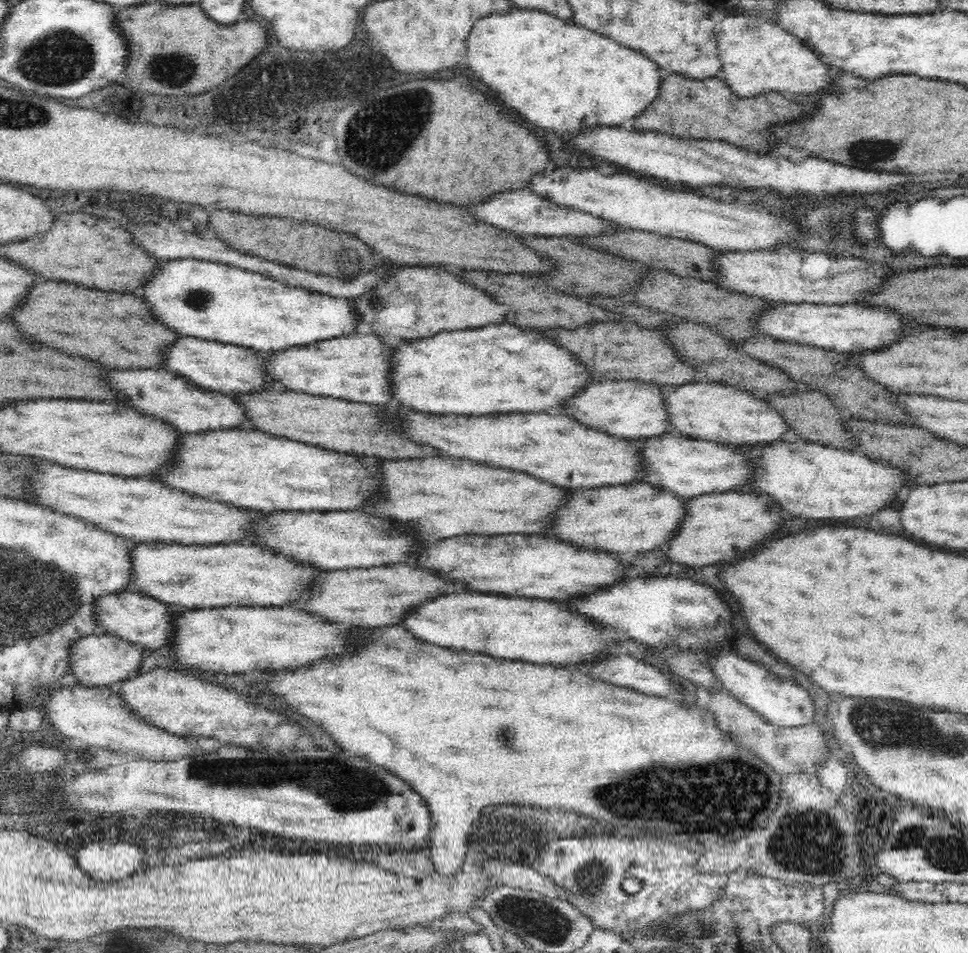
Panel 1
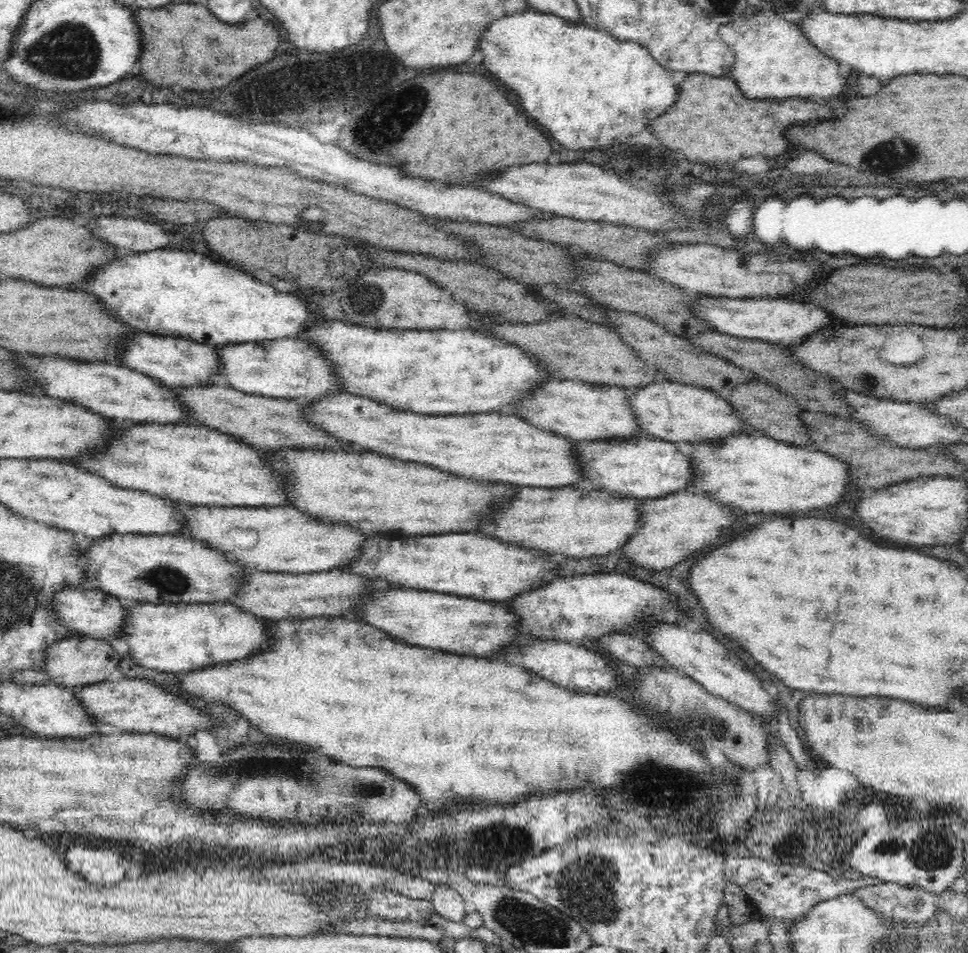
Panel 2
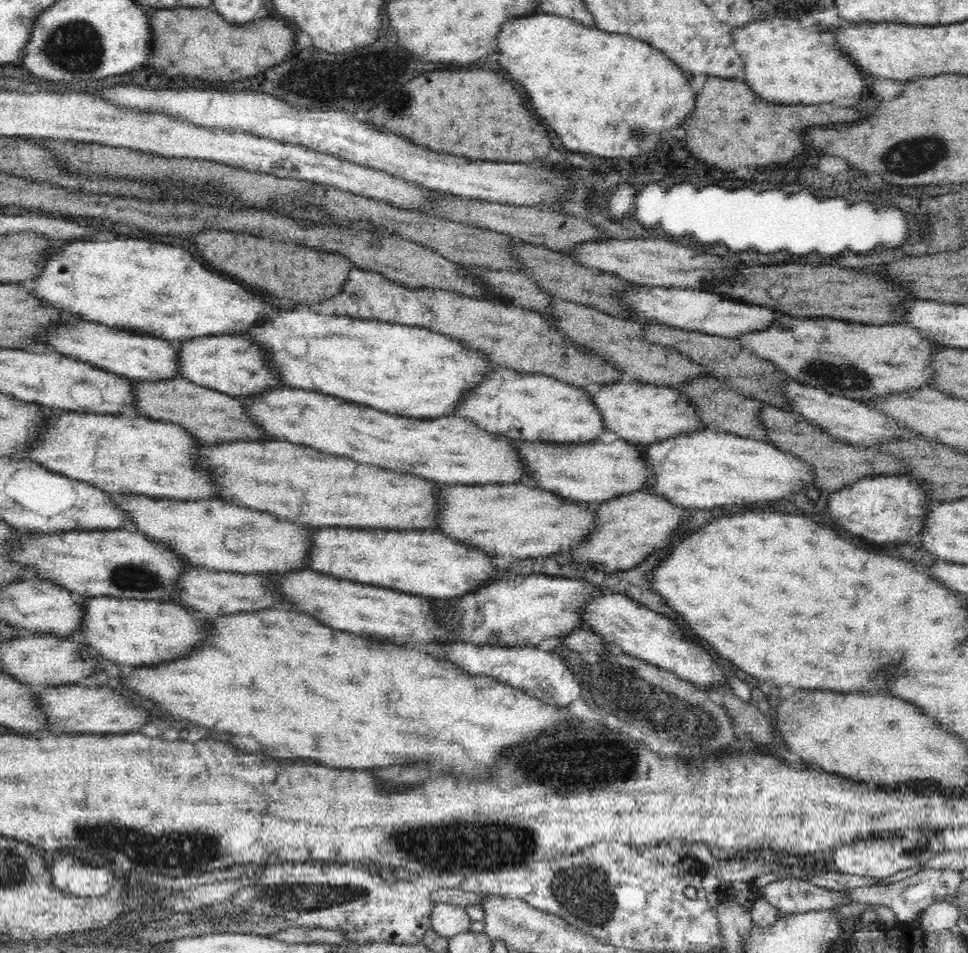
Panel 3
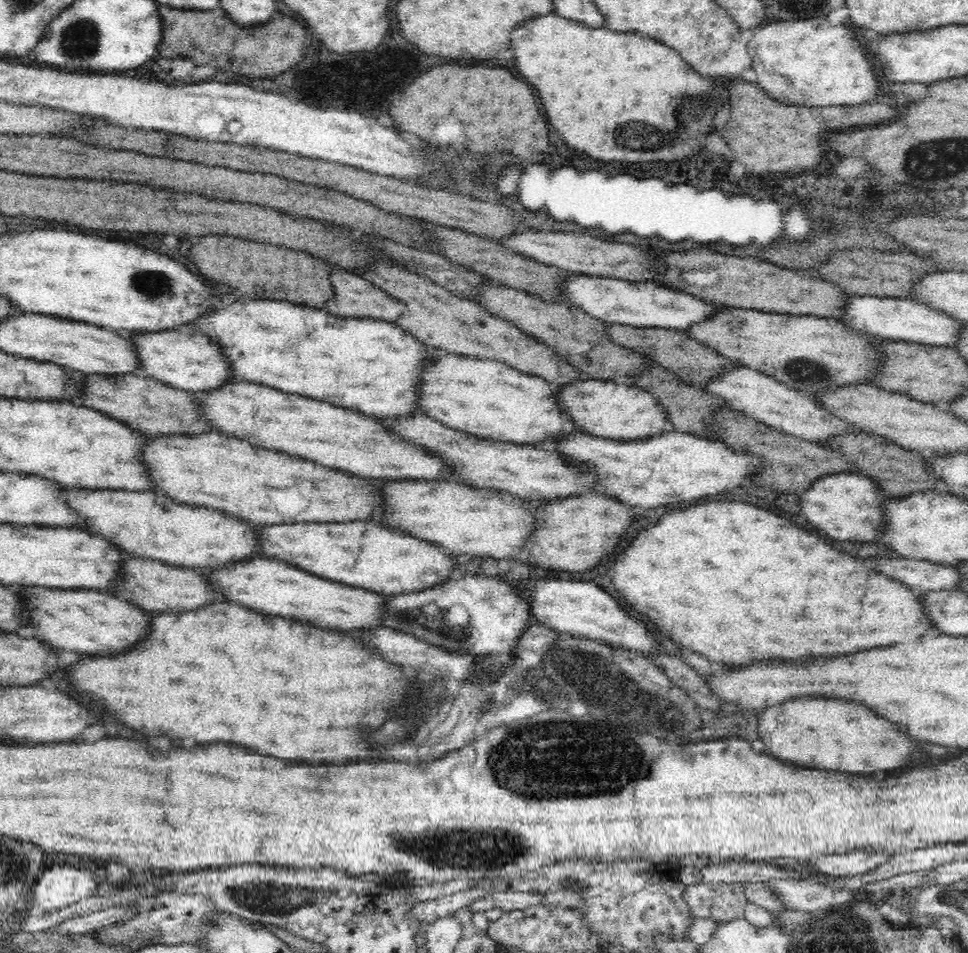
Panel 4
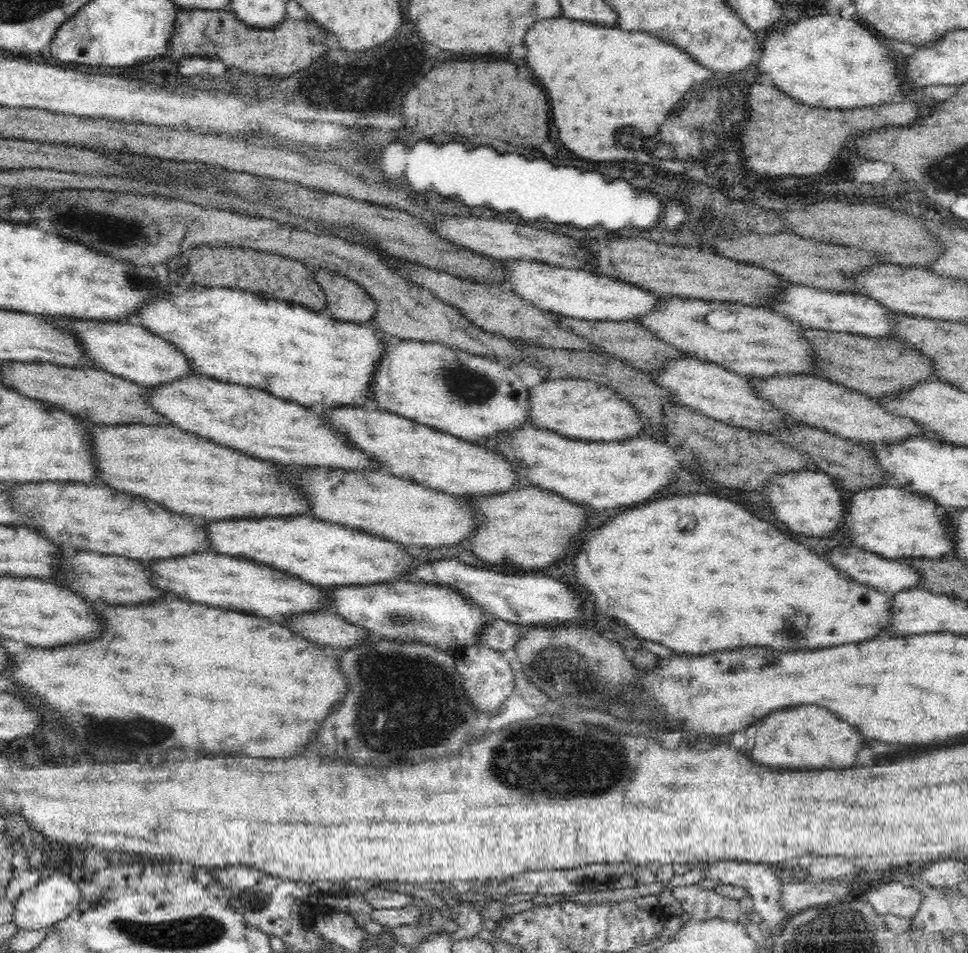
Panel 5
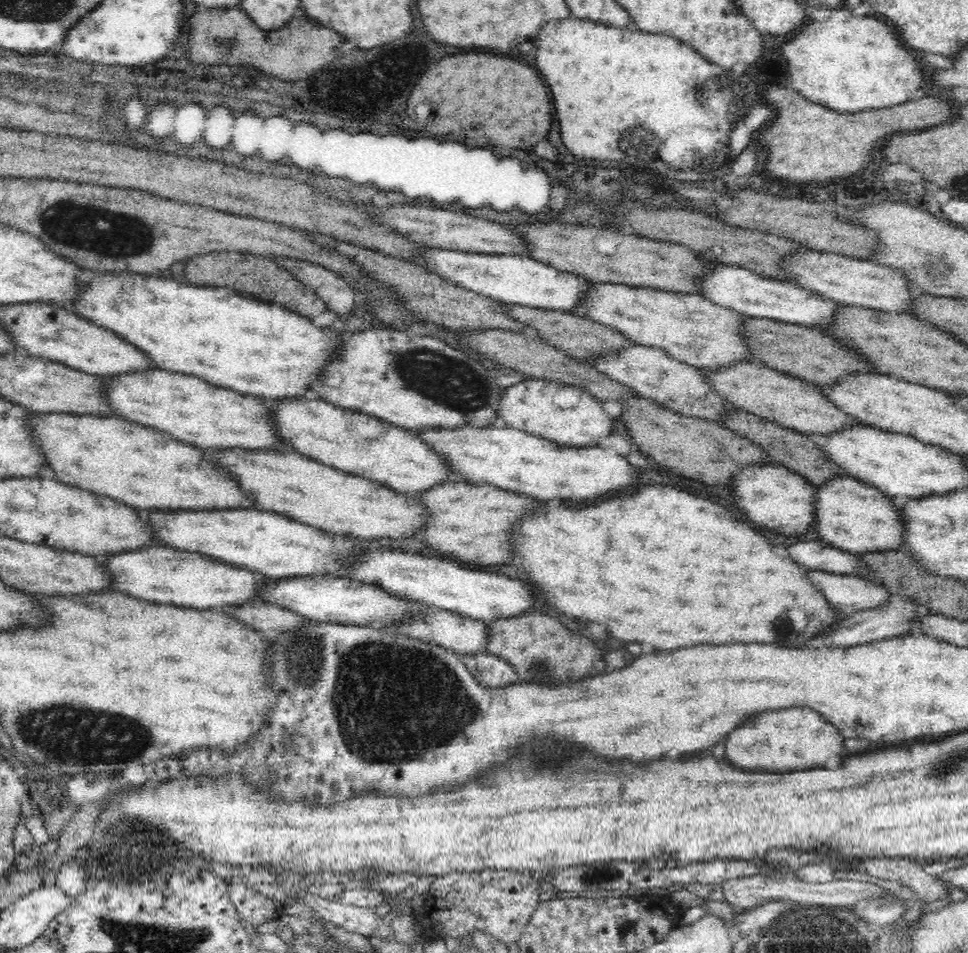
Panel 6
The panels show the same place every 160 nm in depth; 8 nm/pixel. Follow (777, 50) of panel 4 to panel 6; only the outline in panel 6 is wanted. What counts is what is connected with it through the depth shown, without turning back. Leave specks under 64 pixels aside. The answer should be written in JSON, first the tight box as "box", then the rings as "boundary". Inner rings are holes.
{"box":[780,9,920,112],"boundary":[[[840,9],[824,22],[812,22],[780,48],[794,90],[806,100],[836,112],[860,112],[906,102],[920,86],[920,70],[898,38],[880,20],[856,18]]]}

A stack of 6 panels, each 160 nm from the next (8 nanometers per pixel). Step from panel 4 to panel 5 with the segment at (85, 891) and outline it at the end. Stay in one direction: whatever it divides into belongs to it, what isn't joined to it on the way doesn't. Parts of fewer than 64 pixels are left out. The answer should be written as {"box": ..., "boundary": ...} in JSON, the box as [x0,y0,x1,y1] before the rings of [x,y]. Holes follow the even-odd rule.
{"box":[14,872,82,931],"boundary":[[[56,872],[18,898],[14,920],[24,931],[42,928],[66,918],[71,912],[74,912],[81,900],[82,889],[73,876],[64,874],[64,872]]]}

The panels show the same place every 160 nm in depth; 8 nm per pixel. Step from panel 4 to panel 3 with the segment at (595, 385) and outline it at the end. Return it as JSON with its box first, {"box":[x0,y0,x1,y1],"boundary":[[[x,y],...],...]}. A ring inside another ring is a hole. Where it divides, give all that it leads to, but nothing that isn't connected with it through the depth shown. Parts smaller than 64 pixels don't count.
{"box":[594,379,706,446],"boundary":[[[626,379],[594,389],[594,396],[594,403],[601,408],[608,430],[635,445],[648,446],[685,435],[686,432],[706,429],[698,406],[678,388]]]}

